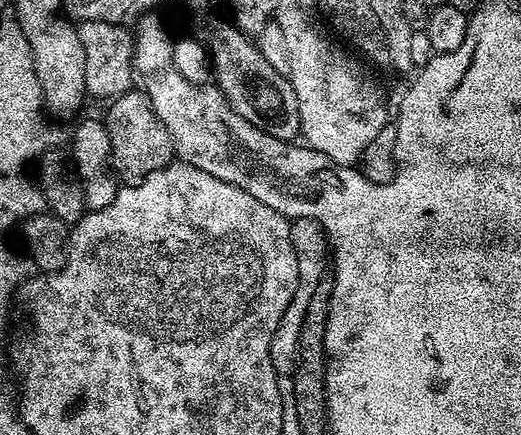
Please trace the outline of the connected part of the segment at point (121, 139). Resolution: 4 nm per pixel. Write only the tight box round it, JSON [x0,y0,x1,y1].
[103,90,174,182]

